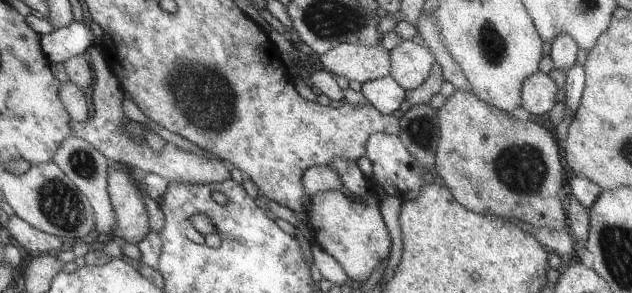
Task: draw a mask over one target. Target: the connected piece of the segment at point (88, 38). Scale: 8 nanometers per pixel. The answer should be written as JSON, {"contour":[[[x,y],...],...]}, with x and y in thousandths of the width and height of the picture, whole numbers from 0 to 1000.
{"contour":[[[120,65],[104,96],[89,96],[84,113],[63,126],[66,174],[84,215],[101,215],[114,191],[136,184],[138,164],[147,150],[153,150],[149,106],[139,78]]]}

